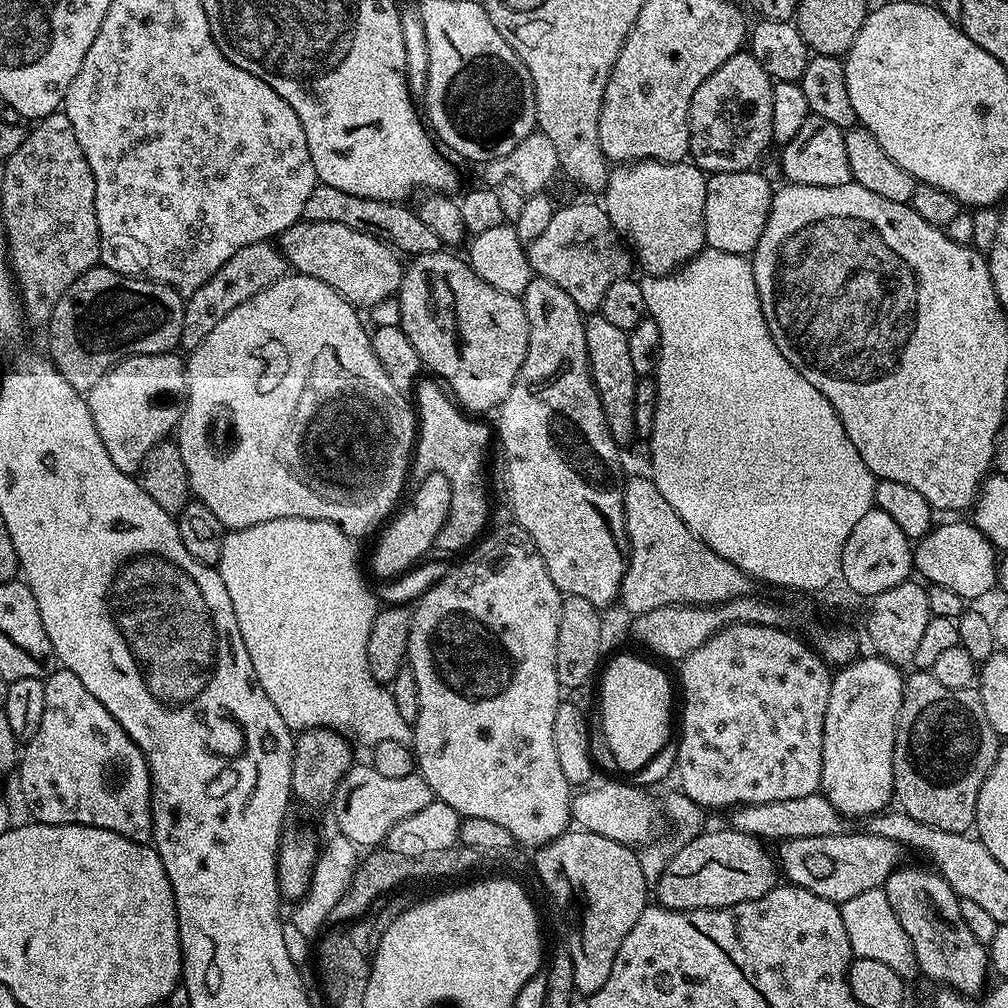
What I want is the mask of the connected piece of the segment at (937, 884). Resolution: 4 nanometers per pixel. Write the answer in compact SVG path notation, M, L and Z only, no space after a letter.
M895 868L883 887L886 897L913 944L919 971L945 989L969 998L979 997L989 983L988 949L962 922L961 899L955 890L939 872L925 868Z

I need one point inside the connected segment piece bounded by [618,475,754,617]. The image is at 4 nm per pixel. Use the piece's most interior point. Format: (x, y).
(667, 564)

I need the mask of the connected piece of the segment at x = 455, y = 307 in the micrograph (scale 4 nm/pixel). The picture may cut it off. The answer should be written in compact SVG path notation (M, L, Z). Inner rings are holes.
M455 251L422 254L405 267L398 293L401 306L399 325L406 338L410 338L414 350L418 350L421 365L447 385L457 405L469 413L480 414L476 412L499 409L506 394L510 394L510 386L514 386L518 378L528 345L526 310L520 296L511 296L490 286L489 282L476 276L467 259L459 260L452 252Z

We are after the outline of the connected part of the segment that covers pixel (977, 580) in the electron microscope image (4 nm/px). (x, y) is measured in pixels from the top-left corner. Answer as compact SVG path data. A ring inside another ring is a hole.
M956 518L953 524L937 523L932 530L920 538L914 548L914 568L917 573L925 576L923 579L928 584L946 586L946 590L954 590L966 602L972 602L979 596L987 594L991 588L995 589L998 584L998 552L991 542L977 530L976 525L964 518Z

